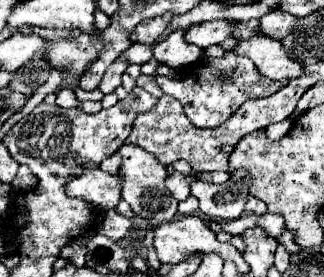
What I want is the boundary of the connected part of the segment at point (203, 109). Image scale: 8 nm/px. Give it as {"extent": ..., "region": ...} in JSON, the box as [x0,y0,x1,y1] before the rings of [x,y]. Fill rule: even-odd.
{"extent":[155,50,287,128],"region":[[[203,50],[201,62],[191,64],[189,68],[181,70],[175,78],[171,76],[155,76],[159,88],[165,94],[171,94],[177,98],[197,128],[217,128],[223,124],[245,100],[249,98],[265,98],[277,92],[281,86],[287,84],[287,80],[271,80],[261,76],[261,72],[247,60],[245,56],[235,56],[233,52],[225,52],[221,58],[209,58]],[[183,74],[183,76],[181,76]]]}

